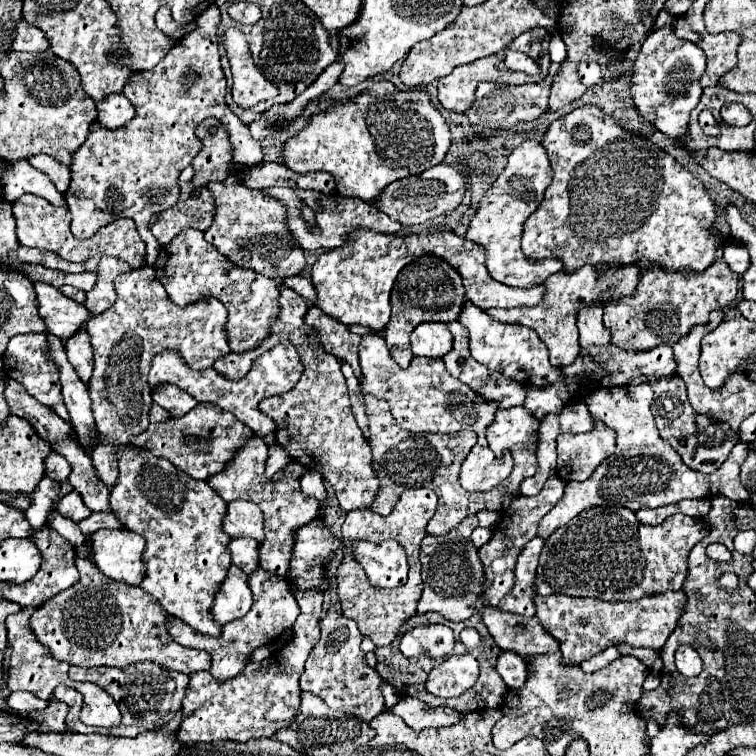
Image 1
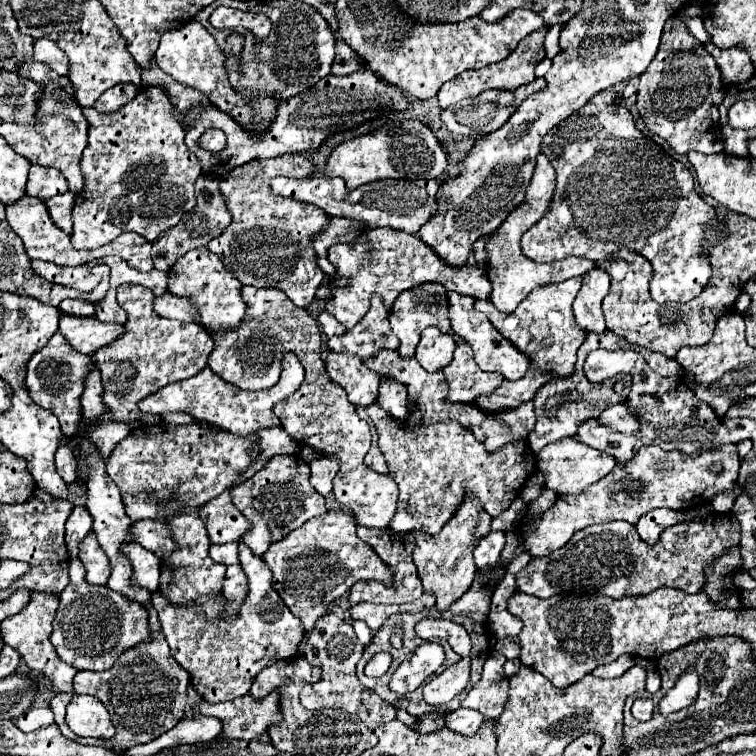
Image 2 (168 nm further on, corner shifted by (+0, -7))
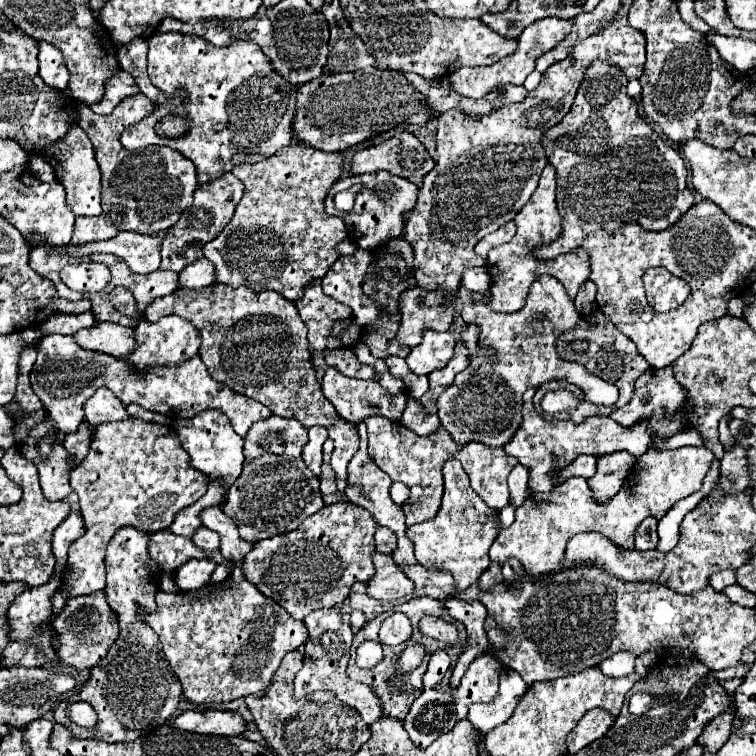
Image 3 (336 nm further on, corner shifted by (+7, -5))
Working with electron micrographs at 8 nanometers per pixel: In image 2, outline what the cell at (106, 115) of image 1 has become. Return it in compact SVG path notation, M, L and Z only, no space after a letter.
M117 85L111 91L105 91L97 103L93 105L99 113L113 113L119 111L123 105L127 105L135 95L137 95L139 87L131 87L131 85Z

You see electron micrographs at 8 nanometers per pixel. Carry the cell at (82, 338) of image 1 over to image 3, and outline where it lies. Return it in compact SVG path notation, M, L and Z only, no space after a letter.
M98 389L94 397L86 401L84 409L86 409L86 421L92 427L98 427L108 421L124 421L130 417L122 401L110 389Z

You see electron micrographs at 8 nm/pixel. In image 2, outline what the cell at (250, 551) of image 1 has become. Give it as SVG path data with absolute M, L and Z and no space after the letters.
M225 543L225 545L211 545L209 551L211 559L223 565L239 565L239 543Z

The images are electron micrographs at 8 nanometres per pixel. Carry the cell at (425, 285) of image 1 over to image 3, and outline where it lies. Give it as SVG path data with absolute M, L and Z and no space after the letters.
M410 287L400 297L400 341L404 345L418 345L422 333L428 329L448 331L456 313L456 297L446 297L442 289L428 291L422 287Z

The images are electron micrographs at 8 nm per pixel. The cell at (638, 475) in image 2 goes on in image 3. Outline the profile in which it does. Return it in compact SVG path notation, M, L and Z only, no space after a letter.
M704 447L648 451L636 461L620 493L612 501L608 501L608 505L598 505L592 499L586 479L580 477L566 479L552 493L534 493L516 509L514 523L506 527L492 543L490 559L504 565L508 559L516 557L530 575L552 573L564 565L564 543L578 533L590 531L604 535L622 549L634 549L632 533L636 525L640 525L640 521L646 517L660 520L676 501L700 491L704 475L708 473L712 461L714 453Z

